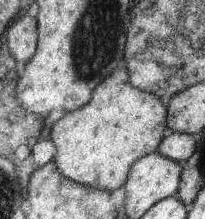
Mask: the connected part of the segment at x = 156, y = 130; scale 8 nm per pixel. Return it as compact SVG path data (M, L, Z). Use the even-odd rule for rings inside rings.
M118 69L113 75L108 75L103 83L96 87L92 99L84 106L67 112L49 129L49 135L56 147L54 161L61 175L74 182L85 184L97 189L114 192L128 181L131 167L138 159L155 153L160 143L164 141L165 119L168 119L167 109L161 103L158 95L141 91L131 84L131 76L127 69Z

